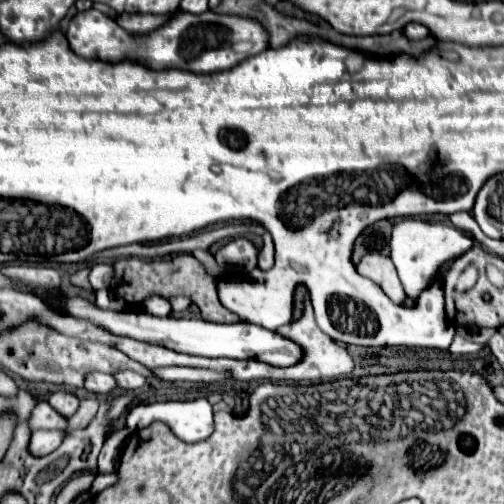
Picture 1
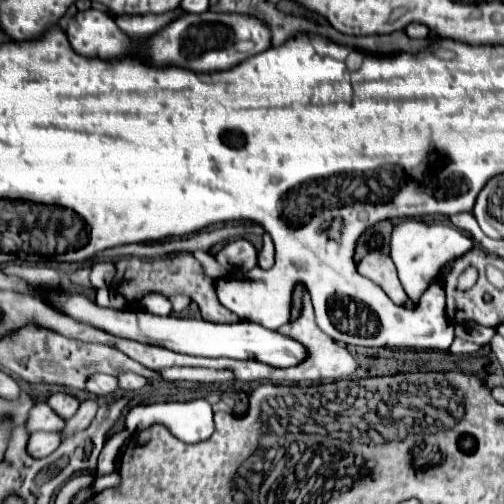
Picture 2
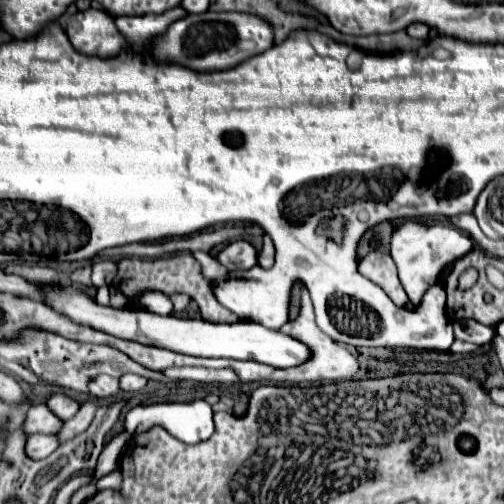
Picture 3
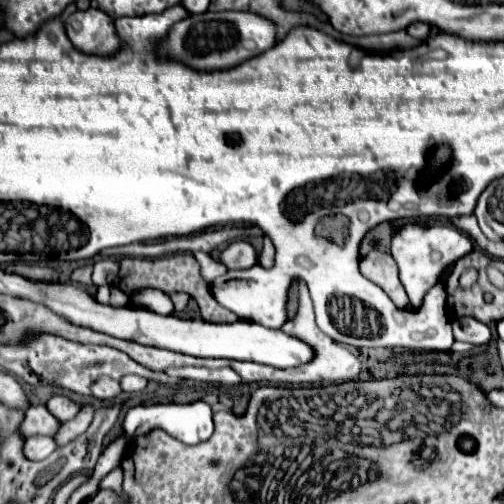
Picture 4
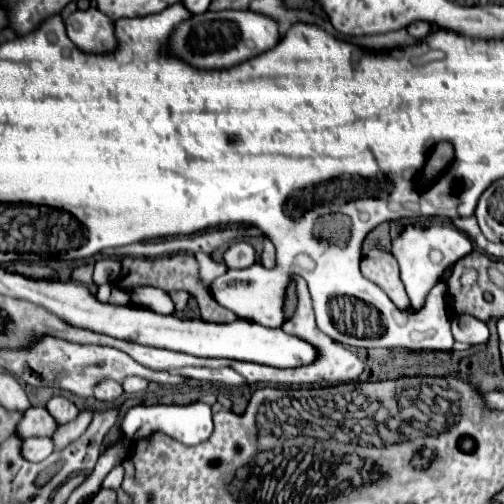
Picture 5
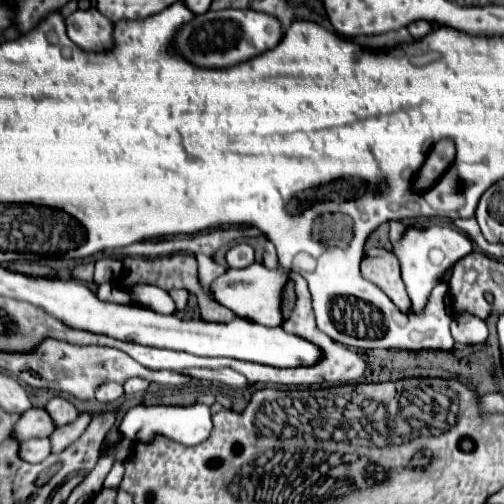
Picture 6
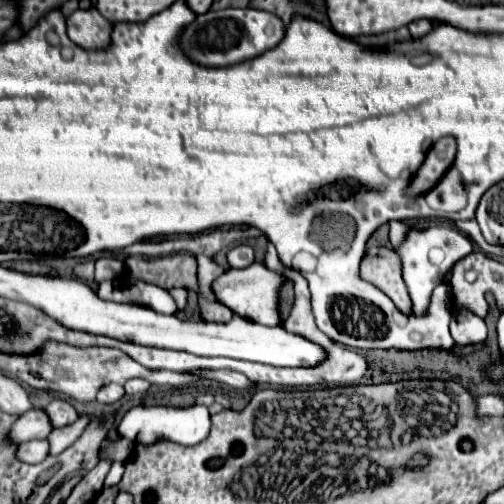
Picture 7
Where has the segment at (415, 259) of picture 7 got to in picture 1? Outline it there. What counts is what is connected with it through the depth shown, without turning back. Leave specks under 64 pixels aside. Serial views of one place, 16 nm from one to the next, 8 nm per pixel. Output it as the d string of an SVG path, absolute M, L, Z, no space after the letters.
M404 218L404 220L396 222L390 248L392 248L392 262L398 270L398 276L400 276L400 282L404 286L406 294L412 300L416 300L420 296L420 292L436 276L440 266L444 262L454 260L456 256L464 254L468 248L472 248L472 244L474 244L474 238L454 226L432 224L432 222L426 222L420 218Z

